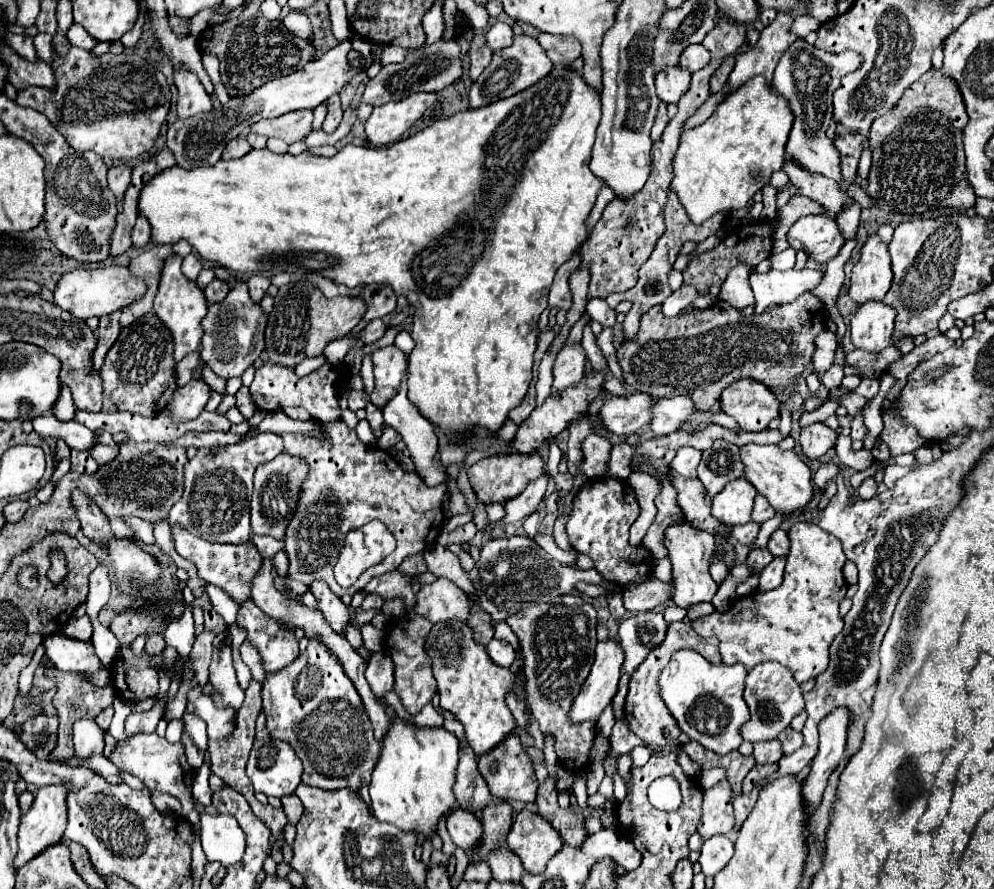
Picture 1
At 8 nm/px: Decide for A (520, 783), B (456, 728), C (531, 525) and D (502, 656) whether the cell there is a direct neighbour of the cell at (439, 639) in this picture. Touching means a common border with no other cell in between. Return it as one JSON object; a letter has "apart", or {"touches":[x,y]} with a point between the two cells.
{"A":{"touches":[503,740]},"B":{"touches":[463,730]},"C":"apart","D":{"touches":[493,660]}}

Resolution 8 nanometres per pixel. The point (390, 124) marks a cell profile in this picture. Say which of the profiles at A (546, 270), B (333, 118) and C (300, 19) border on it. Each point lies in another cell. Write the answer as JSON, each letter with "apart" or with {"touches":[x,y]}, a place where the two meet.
{"A":{"touches":[376,146]},"B":"apart","C":"apart"}

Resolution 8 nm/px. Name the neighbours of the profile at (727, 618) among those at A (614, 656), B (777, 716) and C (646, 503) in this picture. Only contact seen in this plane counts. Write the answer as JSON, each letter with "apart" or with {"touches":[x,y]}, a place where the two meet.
{"A":"apart","B":{"touches":[779,663]},"C":"apart"}

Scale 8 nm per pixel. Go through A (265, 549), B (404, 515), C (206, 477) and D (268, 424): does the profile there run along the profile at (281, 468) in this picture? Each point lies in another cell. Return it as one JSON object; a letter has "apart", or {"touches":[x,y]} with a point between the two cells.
{"A":{"touches":[268,535]},"B":{"touches":[300,487]},"C":{"touches":[252,489]},"D":"apart"}

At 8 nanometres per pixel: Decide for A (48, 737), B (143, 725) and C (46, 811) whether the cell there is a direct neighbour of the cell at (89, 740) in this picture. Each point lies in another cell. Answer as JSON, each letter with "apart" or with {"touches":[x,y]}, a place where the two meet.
{"A":"apart","B":"apart","C":"apart"}

